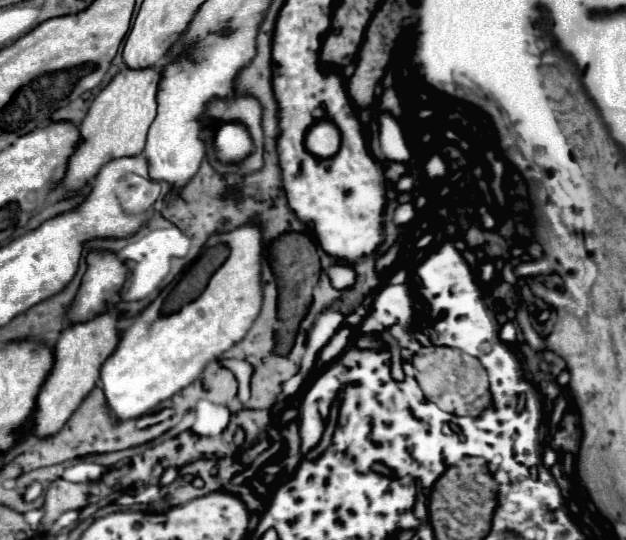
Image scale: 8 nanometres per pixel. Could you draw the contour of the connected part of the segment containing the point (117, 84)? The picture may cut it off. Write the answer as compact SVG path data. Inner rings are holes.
M122 68L112 78L112 82L106 88L102 88L102 92L94 98L86 118L80 124L80 134L84 142L70 158L66 178L62 180L60 186L60 192L64 196L72 196L78 188L90 184L106 162L122 156L138 156L144 152L146 134L158 110L158 100L156 100L158 86L160 86L160 68L146 68L146 70Z

